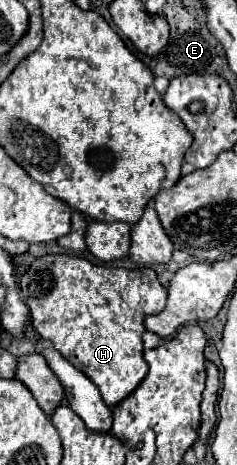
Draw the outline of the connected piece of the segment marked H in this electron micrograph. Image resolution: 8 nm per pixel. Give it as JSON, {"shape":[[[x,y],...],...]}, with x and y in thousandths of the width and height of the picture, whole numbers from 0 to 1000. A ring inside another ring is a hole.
{"shape":[[[190,548],[148,557],[89,596],[89,639],[131,669],[156,720],[215,733],[316,794],[376,811],[460,875],[485,875],[586,832],[620,806],[620,776],[603,772],[612,682],[679,673],[705,652],[705,622],[671,609],[646,578],[485,578],[468,570],[392,570],[342,553]]]}

